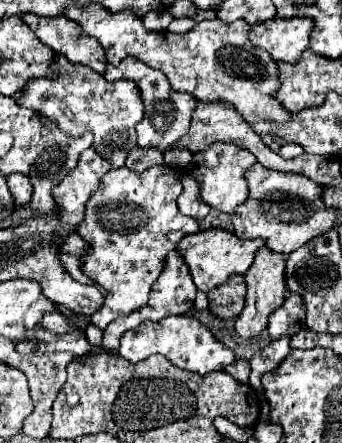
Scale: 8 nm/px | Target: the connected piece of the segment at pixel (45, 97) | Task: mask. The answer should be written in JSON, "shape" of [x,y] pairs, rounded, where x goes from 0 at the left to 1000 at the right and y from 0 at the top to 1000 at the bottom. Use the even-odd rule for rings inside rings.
{"shape":[[[173,124],[167,147],[173,174],[85,183],[67,201],[61,233],[155,269],[178,287],[178,296],[202,300],[208,309],[231,309],[231,300],[272,296],[278,305],[272,332],[284,336],[284,345],[319,359],[330,381],[360,377],[371,345],[401,327],[395,282],[418,269],[418,228],[406,196],[395,192],[395,183],[354,178],[319,187],[266,156],[213,156],[213,147],[202,147],[202,138],[190,138],[190,129]]]}

